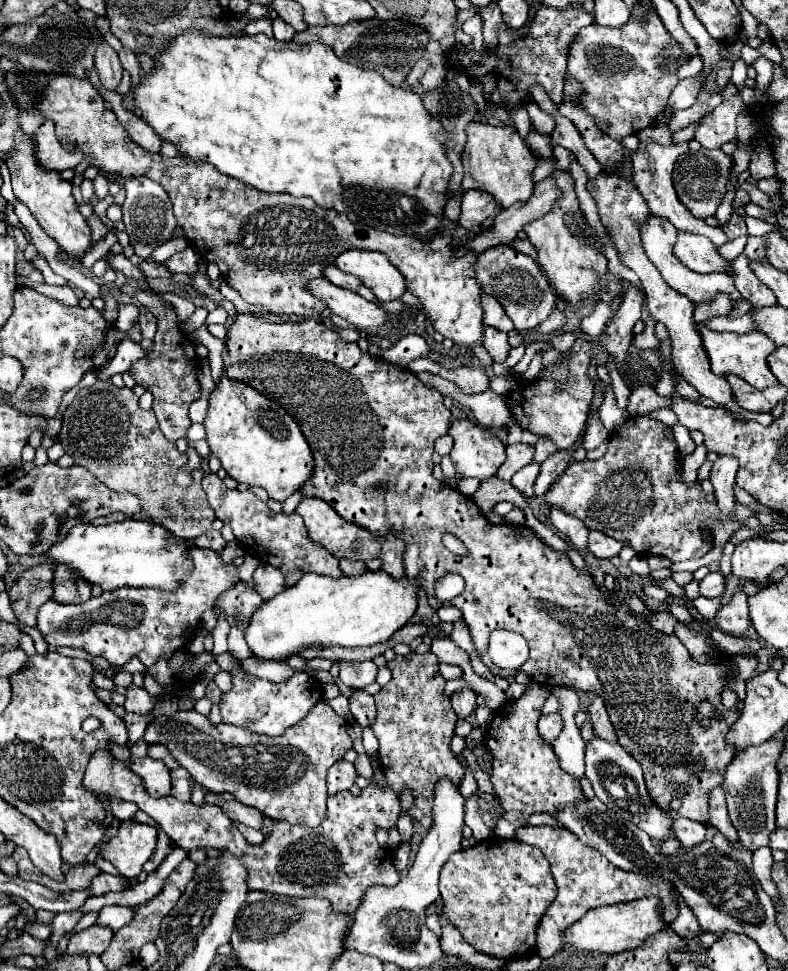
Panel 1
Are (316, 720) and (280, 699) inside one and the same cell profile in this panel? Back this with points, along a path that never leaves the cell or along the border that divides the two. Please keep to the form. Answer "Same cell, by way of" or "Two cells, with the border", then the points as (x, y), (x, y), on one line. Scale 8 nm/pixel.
Two cells, with the border (223, 722), (246, 727), (248, 730), (253, 731), (253, 733), (261, 735), (282, 735), (289, 727), (300, 723), (319, 701), (324, 700)

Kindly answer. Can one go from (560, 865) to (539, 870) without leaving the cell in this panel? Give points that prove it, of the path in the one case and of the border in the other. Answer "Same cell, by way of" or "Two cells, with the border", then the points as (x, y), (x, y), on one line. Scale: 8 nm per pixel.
Two cells, with the border (515, 839), (538, 847), (550, 863), (551, 873), (557, 884), (558, 893), (554, 903), (549, 905), (547, 909)

